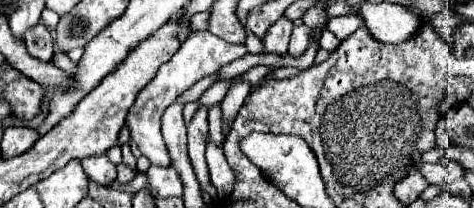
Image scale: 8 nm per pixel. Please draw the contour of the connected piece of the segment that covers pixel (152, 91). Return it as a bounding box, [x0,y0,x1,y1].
[125,31,243,167]

